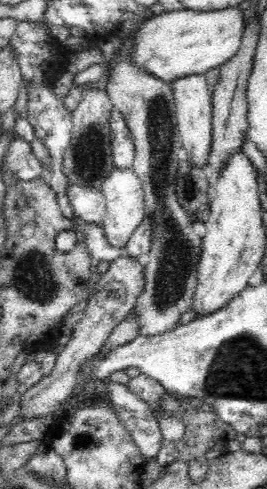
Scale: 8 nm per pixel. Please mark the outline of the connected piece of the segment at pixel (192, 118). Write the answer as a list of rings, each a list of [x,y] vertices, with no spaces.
[[[191,74],[187,77],[179,77],[171,81],[175,98],[175,111],[179,128],[179,140],[187,152],[187,160],[190,165],[198,168],[205,167],[211,153],[212,126],[212,92],[207,83],[205,74]]]

